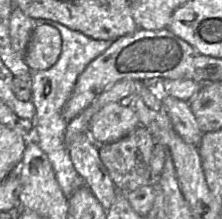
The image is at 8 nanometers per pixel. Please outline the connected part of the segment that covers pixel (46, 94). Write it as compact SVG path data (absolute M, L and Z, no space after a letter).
M34 19L37 24L46 24L56 28L62 39L62 49L57 62L47 70L31 73L31 102L36 111L34 134L40 148L47 155L56 180L65 197L70 198L79 188L85 186L85 181L75 170L67 148L64 145L64 135L67 123L62 117L62 109L69 99L78 76L87 65L102 54L111 44L109 40L97 40L67 28L66 26L48 19Z

